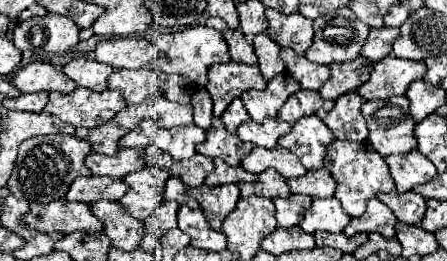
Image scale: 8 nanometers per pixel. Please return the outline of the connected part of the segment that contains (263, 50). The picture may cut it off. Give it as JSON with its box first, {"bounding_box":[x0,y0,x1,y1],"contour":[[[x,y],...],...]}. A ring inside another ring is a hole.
{"bounding_box":[253,33,285,81],"contour":[[[259,33],[259,35],[253,37],[253,49],[255,49],[257,59],[259,59],[261,75],[267,81],[271,81],[275,75],[279,75],[279,73],[285,71],[285,63],[279,57],[281,47],[275,45],[275,41],[271,41],[267,33]]]}

